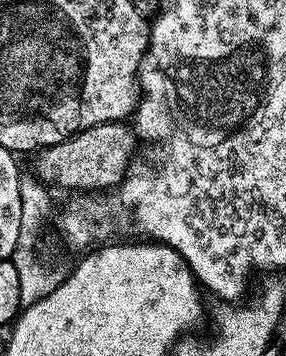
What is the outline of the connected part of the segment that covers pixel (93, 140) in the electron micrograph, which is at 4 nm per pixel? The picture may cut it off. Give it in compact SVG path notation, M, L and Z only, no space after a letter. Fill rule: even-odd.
M126 123L98 124L53 146L39 149L33 156L33 175L36 180L52 189L111 190L122 184L124 176L128 175L127 163L135 156L135 144L137 145L137 137Z

